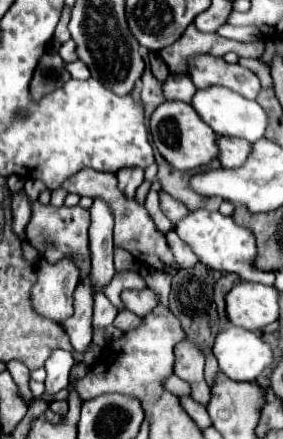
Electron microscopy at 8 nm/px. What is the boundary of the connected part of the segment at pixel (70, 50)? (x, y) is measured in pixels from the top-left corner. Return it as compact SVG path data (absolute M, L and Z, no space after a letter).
M72 40L64 42L64 44L60 46L58 54L62 56L62 60L64 60L64 62L74 62L74 60L78 58L78 56L76 56L76 46L74 46L74 42L72 42Z

